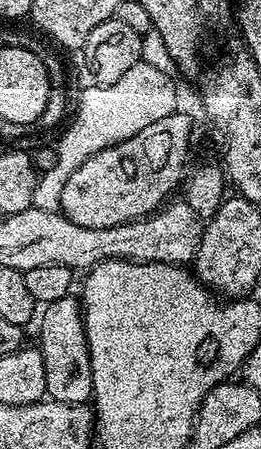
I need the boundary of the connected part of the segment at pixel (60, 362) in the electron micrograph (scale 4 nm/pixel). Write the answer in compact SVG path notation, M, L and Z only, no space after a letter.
M76 296L60 298L48 304L40 314L41 329L38 344L44 355L47 373L46 396L60 403L86 404L93 393L90 351L87 345L84 312Z

